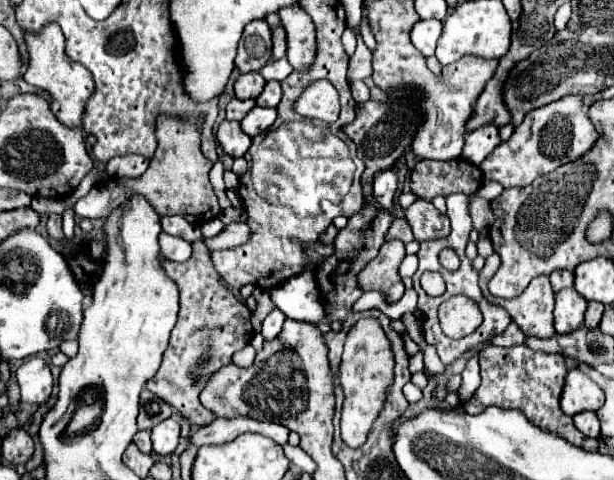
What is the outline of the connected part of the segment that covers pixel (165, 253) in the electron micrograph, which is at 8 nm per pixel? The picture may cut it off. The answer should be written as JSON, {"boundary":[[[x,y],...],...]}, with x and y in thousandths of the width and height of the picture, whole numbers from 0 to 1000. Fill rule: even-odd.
{"boundary":[[[274,485],[261,490],[261,519],[264,519],[264,535],[296,548],[303,540],[309,540],[313,531],[313,506],[300,502],[296,494],[283,494]]]}

